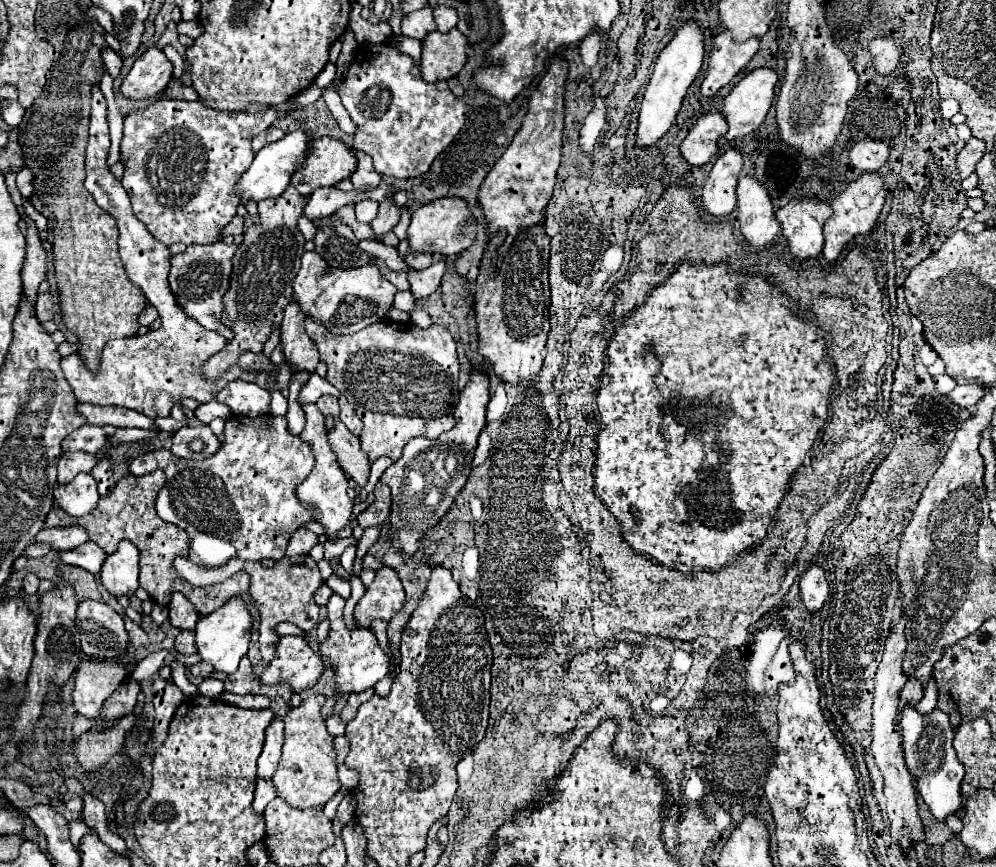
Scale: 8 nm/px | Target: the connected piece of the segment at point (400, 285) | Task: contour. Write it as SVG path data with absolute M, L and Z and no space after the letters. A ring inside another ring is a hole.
M374 259L371 260L369 263L372 265L377 265L381 275L383 275L387 280L394 284L399 291L406 291L410 289L407 272L394 272L392 270L388 270L388 267L381 260Z

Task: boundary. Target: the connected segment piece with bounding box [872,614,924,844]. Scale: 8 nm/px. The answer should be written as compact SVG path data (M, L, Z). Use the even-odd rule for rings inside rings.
M902 614L900 620L894 624L890 630L890 636L886 638L886 648L884 648L884 658L878 666L876 672L876 686L874 686L874 706L872 706L872 754L876 758L876 764L884 776L884 796L886 796L886 812L890 818L890 832L892 840L900 844L902 836L908 836L910 842L924 840L924 828L918 816L916 808L916 790L914 790L914 780L912 774L908 772L906 760L904 760L904 750L902 750L902 740L900 740L900 726L898 726L898 714L900 714L900 692L906 684L906 676L902 670L904 654L906 654L906 634L904 634L904 624L906 616Z

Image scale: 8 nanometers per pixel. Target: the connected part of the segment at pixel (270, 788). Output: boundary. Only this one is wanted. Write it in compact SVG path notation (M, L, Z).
M258 780L256 782L256 792L254 792L254 802L252 808L256 814L262 814L266 804L272 802L276 798L276 788L272 784L272 780Z

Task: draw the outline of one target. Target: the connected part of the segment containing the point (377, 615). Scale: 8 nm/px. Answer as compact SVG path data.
M384 566L354 608L354 620L360 628L370 628L374 620L390 622L406 604L406 594L398 574Z

